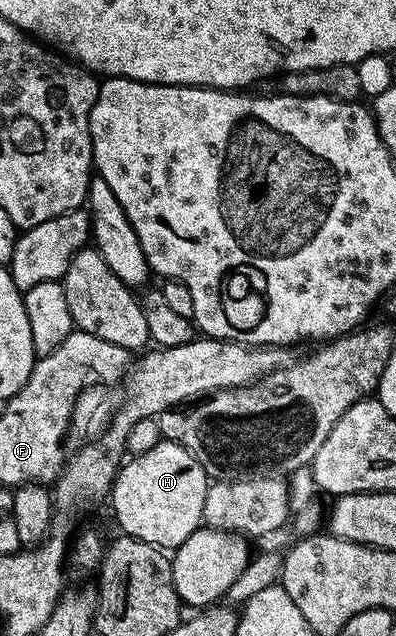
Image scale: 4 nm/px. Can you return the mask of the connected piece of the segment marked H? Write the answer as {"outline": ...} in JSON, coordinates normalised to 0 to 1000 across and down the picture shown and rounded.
{"outline":[[[409,692],[384,708],[328,717],[298,737],[278,770],[288,811],[306,835],[354,852],[389,855],[412,865],[452,862],[497,830],[513,829],[510,803],[525,766],[518,739],[465,708],[465,701]]]}

